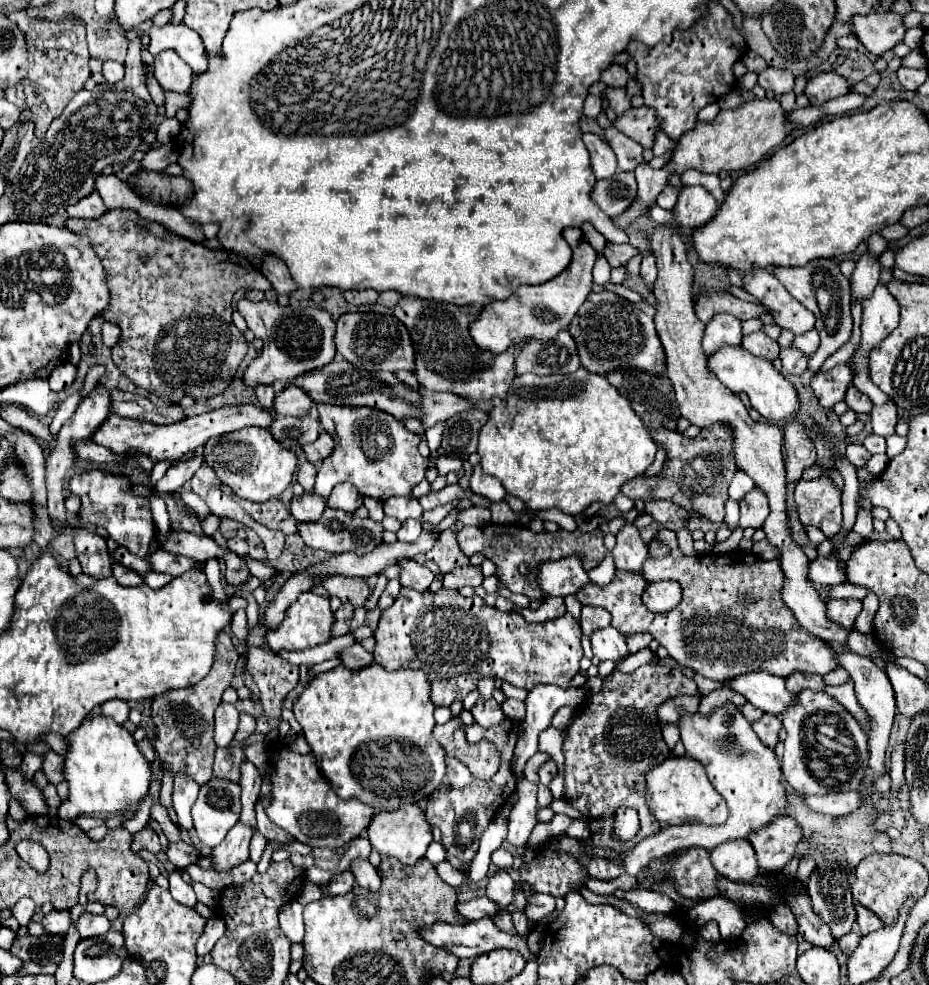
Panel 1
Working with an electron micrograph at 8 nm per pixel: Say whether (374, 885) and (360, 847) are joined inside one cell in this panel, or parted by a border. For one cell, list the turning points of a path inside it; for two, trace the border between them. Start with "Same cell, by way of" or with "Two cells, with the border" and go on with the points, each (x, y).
Two cells, with the border (349, 870), (350, 865), (352, 864), (352, 861), (354, 859), (369, 859)

